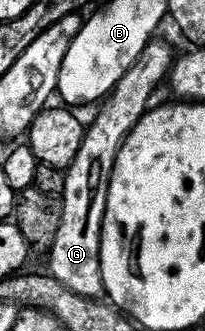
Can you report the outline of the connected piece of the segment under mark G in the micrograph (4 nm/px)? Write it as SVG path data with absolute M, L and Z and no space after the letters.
M151 37L143 51L130 68L124 73L109 91L109 94L101 100L98 112L94 120L82 132L80 149L76 149L76 157L72 157L69 167L64 171L64 189L60 196L62 216L60 217L60 229L56 229L56 237L52 241L48 252L50 258L49 274L56 281L63 283L65 287L76 292L76 294L98 297L103 294L102 270L100 269L100 237L102 236L102 218L106 208L108 197L108 185L112 177L112 169L116 161L116 153L124 141L124 137L134 128L136 121L151 106L150 94L158 87L158 82L167 78L168 72L176 58L173 51L164 40L159 37Z

